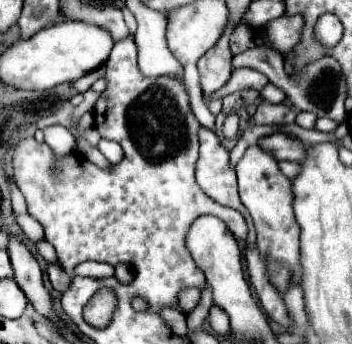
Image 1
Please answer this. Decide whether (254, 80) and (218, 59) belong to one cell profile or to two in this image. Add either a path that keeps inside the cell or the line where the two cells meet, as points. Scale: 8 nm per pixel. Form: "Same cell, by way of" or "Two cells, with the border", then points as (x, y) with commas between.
Two cells, with the border (206, 96), (222, 88), (224, 84), (227, 84), (228, 80), (231, 78), (233, 70)

